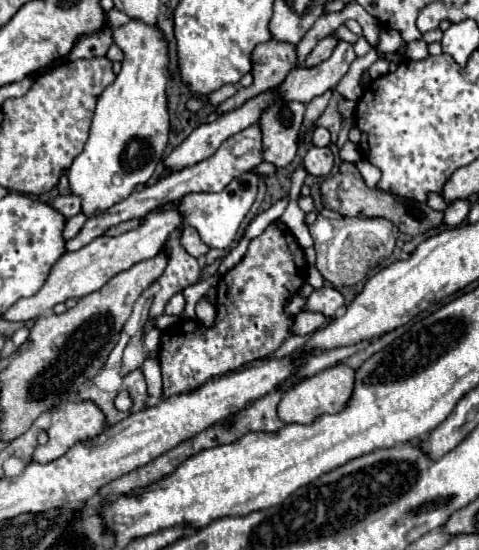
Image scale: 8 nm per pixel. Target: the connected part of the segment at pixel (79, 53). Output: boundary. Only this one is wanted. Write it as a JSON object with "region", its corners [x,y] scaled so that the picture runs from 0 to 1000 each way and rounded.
{"region":[[[221,47],[217,55],[209,55],[209,62],[184,62],[167,69],[167,76],[159,76],[159,84],[150,87],[142,109],[188,109],[200,102],[221,102],[230,80],[234,80],[234,55]]]}

